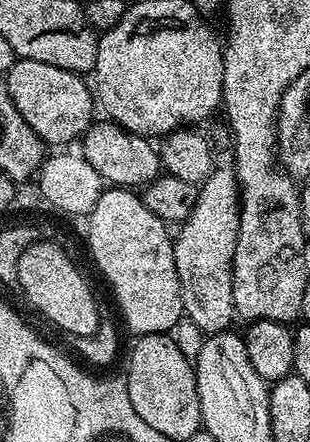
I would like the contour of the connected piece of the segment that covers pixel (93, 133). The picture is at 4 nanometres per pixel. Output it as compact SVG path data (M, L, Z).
M98 120L90 125L80 139L81 146L80 154L82 157L86 158L88 164L92 164L92 167L102 178L103 183L109 184L114 188L144 188L149 182L156 181L164 170L158 155L158 147L151 139L141 138L139 134L128 132L120 124L109 120Z

